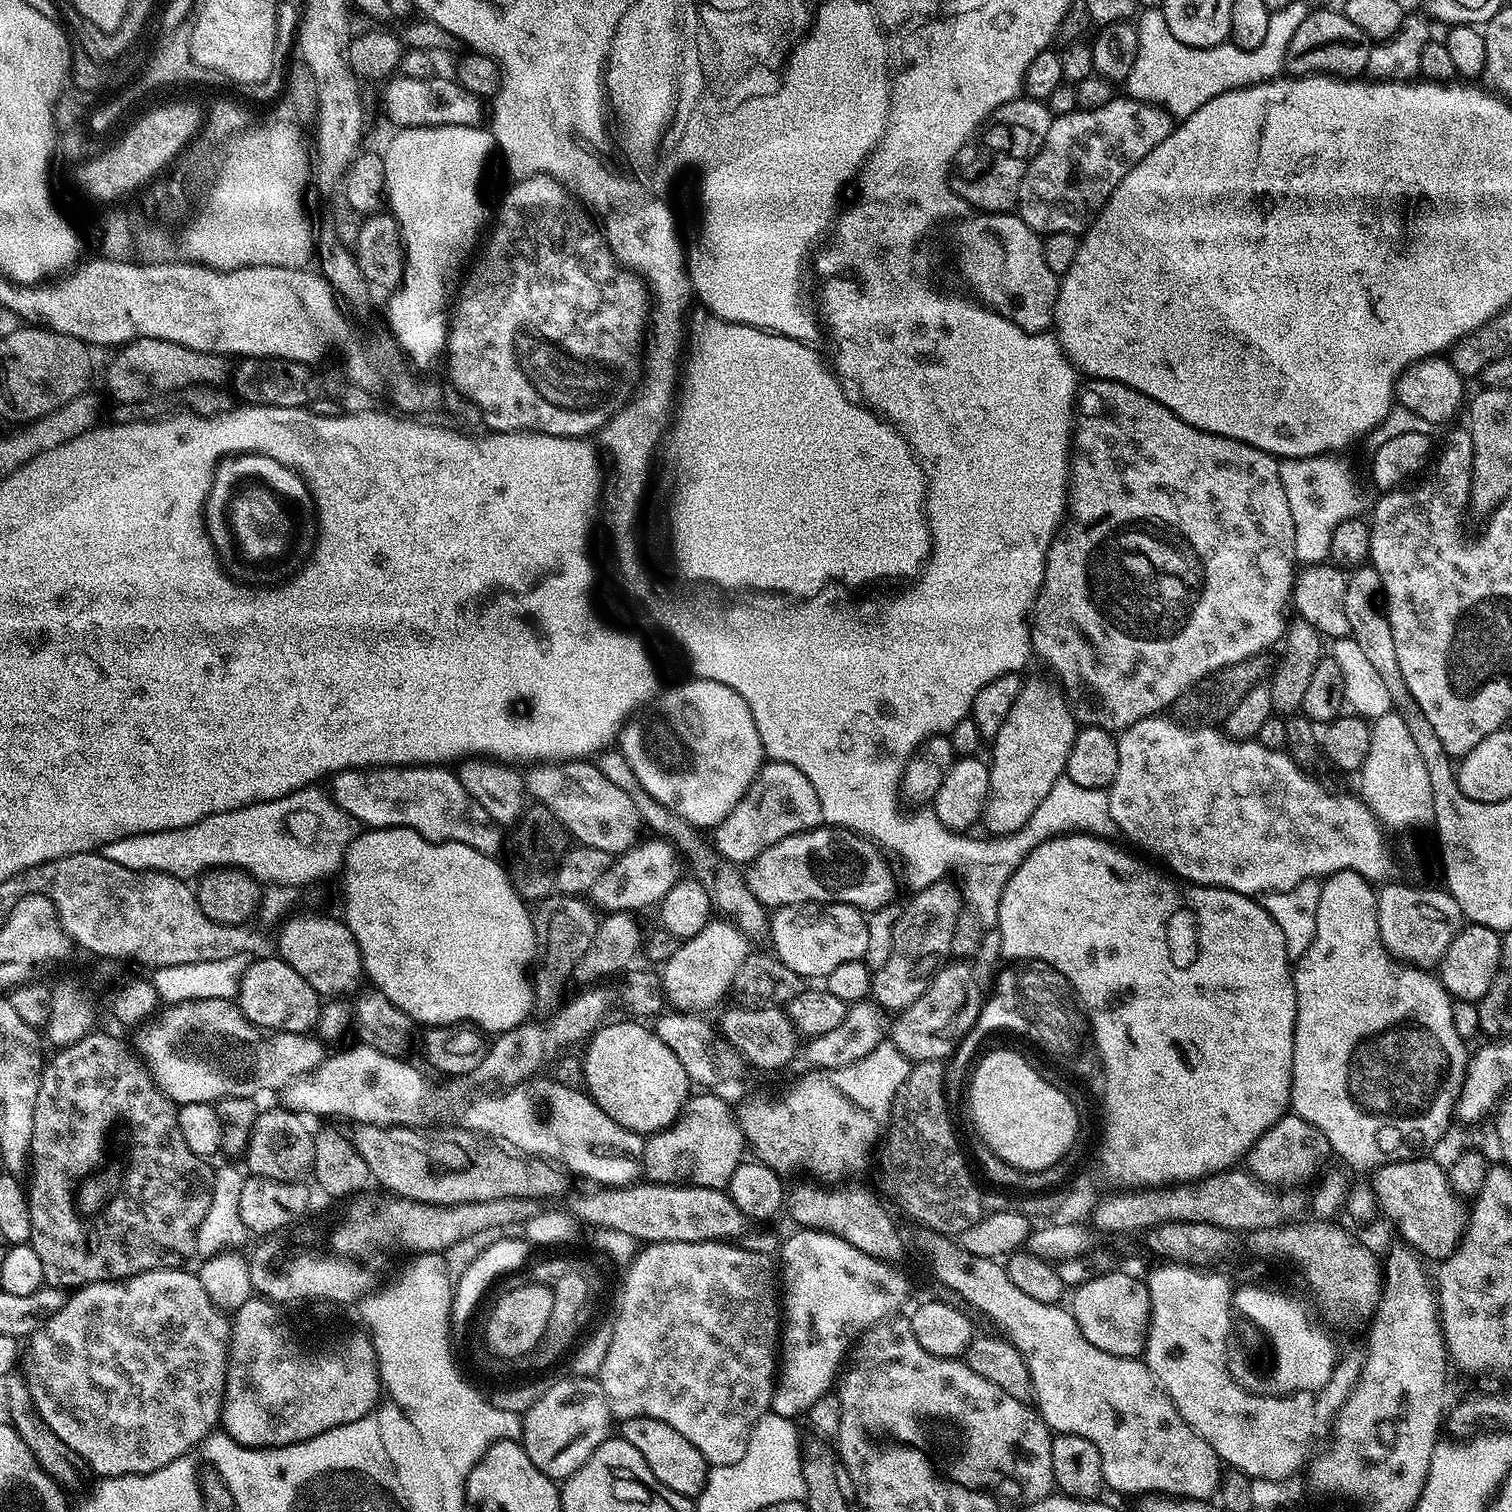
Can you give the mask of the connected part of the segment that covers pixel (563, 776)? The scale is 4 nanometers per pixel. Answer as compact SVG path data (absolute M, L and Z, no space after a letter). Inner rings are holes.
M581 758L536 762L529 768L532 769L526 772L527 795L546 808L549 817L555 823L557 820L576 839L573 841L577 845L619 854L641 839L642 823L633 799L621 787L614 786L610 778L605 778L595 763Z

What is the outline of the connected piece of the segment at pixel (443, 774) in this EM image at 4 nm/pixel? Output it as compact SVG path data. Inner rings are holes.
M379 765L374 768L349 768L346 771L335 773L332 777L332 788L330 787L330 795L335 803L342 809L348 816L355 821L364 823L368 828L410 828L414 829L416 833L422 834L427 841L432 841L435 844L444 844L446 841L458 841L459 844L474 846L474 850L479 853L484 853L487 856L499 855L500 846L502 844L501 825L496 820L492 819L489 813L475 799L464 786L462 782L449 767L443 765Z

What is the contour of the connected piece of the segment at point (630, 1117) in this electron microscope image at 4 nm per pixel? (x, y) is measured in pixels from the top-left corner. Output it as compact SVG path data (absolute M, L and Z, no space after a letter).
M635 1019L620 1020L617 1024L605 1023L596 1029L587 1041L588 1049L582 1057L582 1084L592 1101L599 1106L604 1113L619 1126L628 1131L639 1134L651 1134L668 1128L680 1117L680 1111L690 1095L690 1081L686 1070L682 1070L682 1062L674 1058L674 1052L670 1050L662 1038L658 1038L647 1023L637 1022Z

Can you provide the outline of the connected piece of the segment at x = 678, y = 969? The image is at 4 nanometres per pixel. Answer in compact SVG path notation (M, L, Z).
M724 918L719 919L709 919L708 924L702 926L702 930L698 930L698 934L694 934L694 938L683 941L675 949L673 956L663 963L662 983L664 985L664 994L667 1003L673 1009L689 1014L707 1013L707 1008L714 1007L735 985L738 970L742 966L742 962L746 962L746 958L750 954L750 948L748 948L747 938L739 932L741 929L735 923L729 922Z

